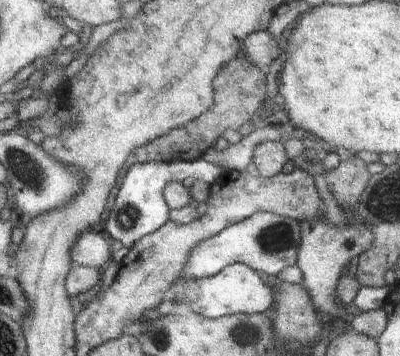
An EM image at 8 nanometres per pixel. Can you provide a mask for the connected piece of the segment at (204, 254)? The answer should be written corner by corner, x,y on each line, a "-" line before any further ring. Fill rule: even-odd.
260,211
240,222
231,224
228,228
215,234
213,238
197,244
191,250
189,260
183,264
178,278
181,280
209,278
235,263
245,264
255,271
261,271
277,278
279,272
287,266
294,266
297,262
299,240
301,240
299,221
268,211

